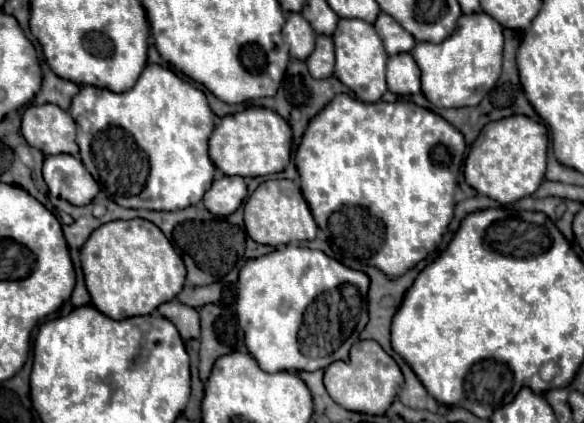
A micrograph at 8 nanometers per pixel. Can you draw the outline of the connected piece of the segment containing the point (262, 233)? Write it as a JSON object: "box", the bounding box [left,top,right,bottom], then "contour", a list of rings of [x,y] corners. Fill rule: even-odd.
{"box":[245,179,317,245],"contour":[[[271,179],[261,183],[253,195],[245,201],[245,229],[255,243],[263,245],[287,245],[291,241],[305,241],[315,239],[317,225],[309,211],[307,201],[301,195],[299,185],[291,179]]]}

